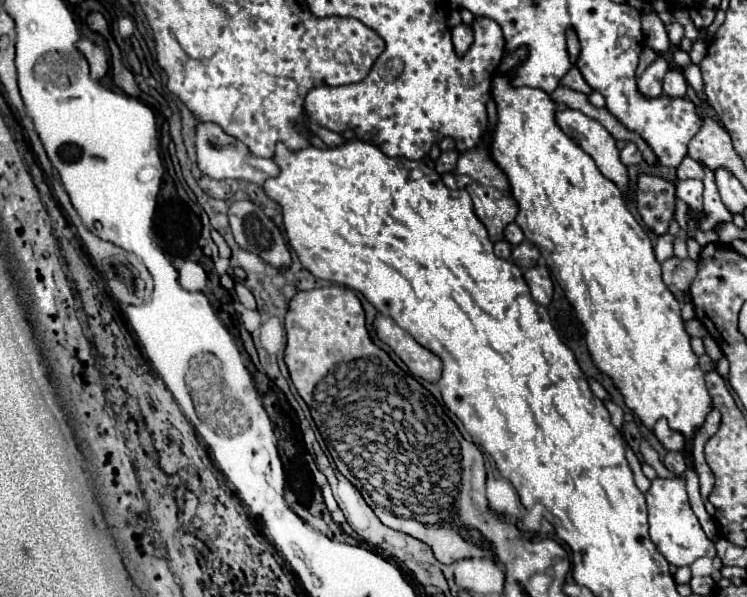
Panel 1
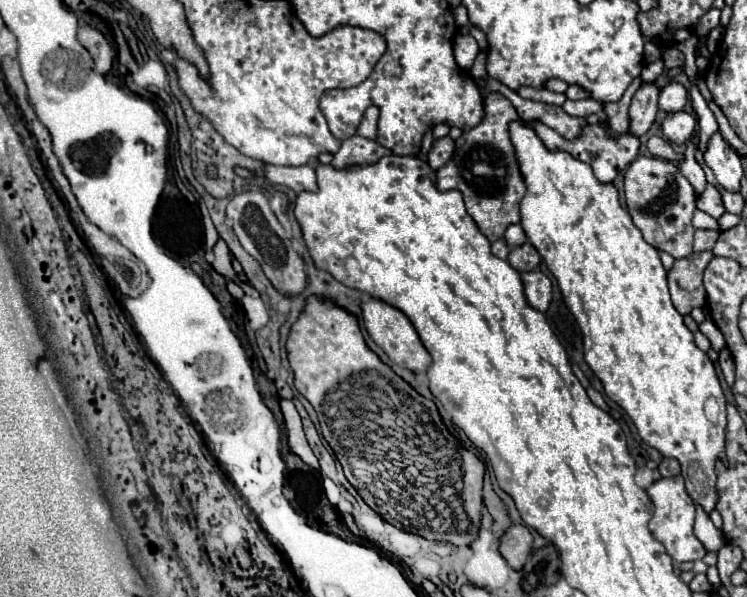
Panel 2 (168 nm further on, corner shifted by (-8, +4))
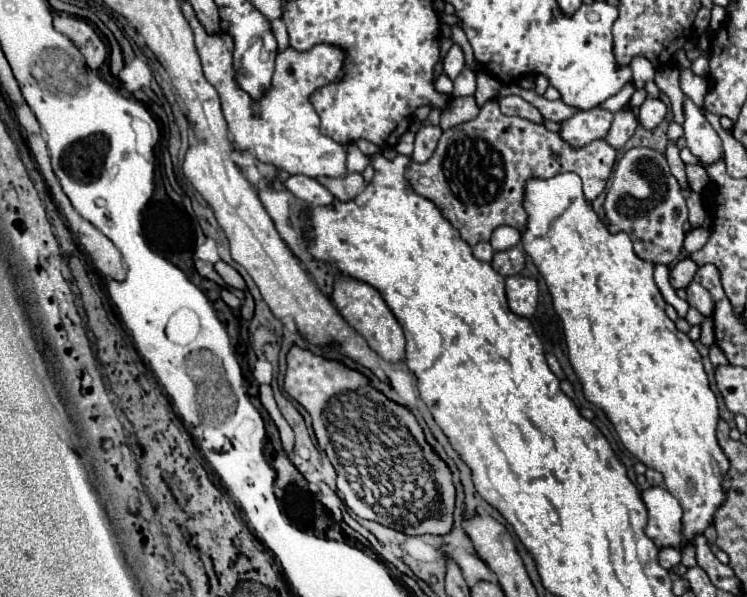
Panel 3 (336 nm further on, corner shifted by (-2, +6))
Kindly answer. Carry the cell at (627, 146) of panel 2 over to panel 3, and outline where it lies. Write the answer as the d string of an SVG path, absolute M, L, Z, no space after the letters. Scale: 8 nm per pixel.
M494 98L480 108L474 120L446 130L434 156L426 164L412 162L406 178L418 194L434 200L454 228L460 230L462 238L474 246L490 240L492 232L504 224L524 230L526 210L522 208L522 194L528 178L576 172L582 178L586 200L594 200L606 188L616 158L616 148L606 140L574 148L558 132L550 132L542 124L502 114Z

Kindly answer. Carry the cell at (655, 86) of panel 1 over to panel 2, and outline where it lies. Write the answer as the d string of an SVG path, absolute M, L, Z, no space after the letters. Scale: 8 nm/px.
M644 84L634 94L632 104L628 108L628 116L630 116L628 132L630 134L642 136L650 130L650 126L658 114L658 94L660 94L660 90L656 88L656 84Z

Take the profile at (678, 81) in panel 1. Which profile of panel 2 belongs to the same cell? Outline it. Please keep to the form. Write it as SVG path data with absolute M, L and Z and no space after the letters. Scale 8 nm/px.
M668 82L662 90L660 90L660 98L658 98L658 110L660 112L680 112L684 108L688 100L688 92L682 84L676 82Z

